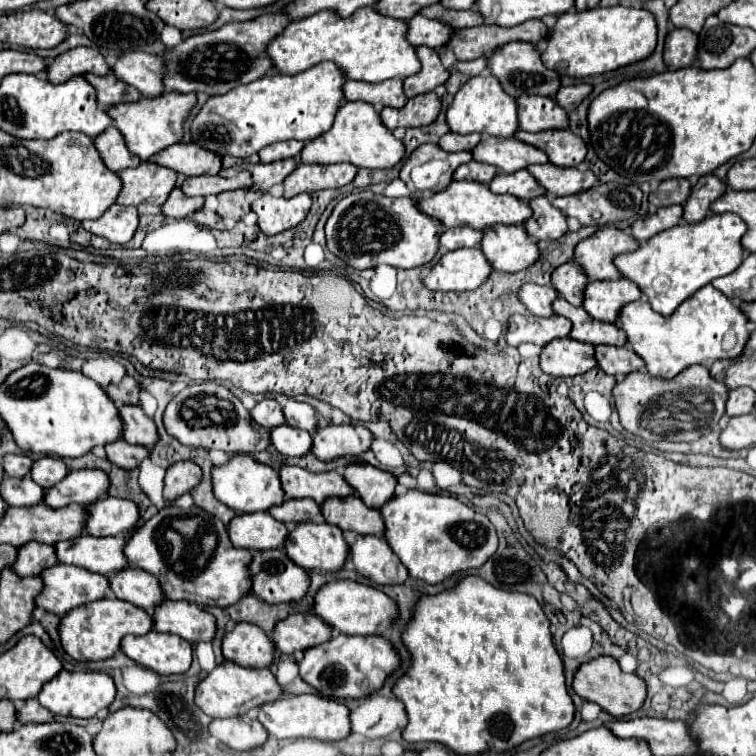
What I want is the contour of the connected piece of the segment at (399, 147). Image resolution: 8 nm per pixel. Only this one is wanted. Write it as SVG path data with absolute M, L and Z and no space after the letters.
M343 102L335 114L333 126L307 142L301 150L301 162L305 164L337 164L337 162L349 162L357 168L391 168L395 166L405 148L401 140L397 140L381 122L375 108L367 102Z

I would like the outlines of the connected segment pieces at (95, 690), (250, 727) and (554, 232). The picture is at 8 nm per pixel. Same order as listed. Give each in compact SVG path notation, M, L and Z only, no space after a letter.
M61 670L51 682L43 686L39 692L39 702L45 706L49 712L59 714L59 716L71 716L71 718L93 718L101 710L107 710L111 702L115 700L115 682L109 674L105 672L67 672Z
M235 718L235 720L213 720L209 726L211 736L215 736L225 746L237 752L249 752L261 748L269 734L259 720Z
M545 196L529 200L533 216L525 220L525 230L535 240L557 240L567 232L567 222L561 210L557 210Z

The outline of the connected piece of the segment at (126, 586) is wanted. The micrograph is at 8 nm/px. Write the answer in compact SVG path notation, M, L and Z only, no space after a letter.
M127 568L123 574L115 574L109 578L111 582L111 592L119 600L127 600L149 614L159 606L161 602L167 600L159 580L153 574L147 574L145 570L133 570Z

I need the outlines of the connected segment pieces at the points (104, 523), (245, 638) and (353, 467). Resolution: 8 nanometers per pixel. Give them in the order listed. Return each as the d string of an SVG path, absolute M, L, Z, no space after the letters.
M105 496L87 506L89 520L85 532L91 536L121 536L129 534L139 524L139 506L131 500Z
M241 622L223 638L223 656L243 668L269 668L275 662L275 642L257 626Z
M349 464L345 470L345 480L355 488L357 496L369 508L381 508L385 502L389 502L389 498L395 496L397 478L391 472L371 464Z

